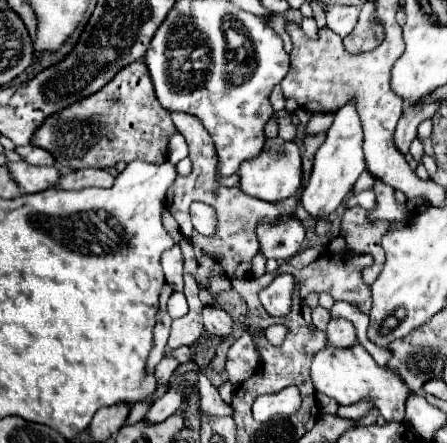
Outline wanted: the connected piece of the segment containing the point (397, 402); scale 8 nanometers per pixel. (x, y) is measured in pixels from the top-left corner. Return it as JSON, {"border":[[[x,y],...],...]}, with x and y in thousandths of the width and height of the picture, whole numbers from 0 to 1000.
{"border":[[[805,777],[770,790],[729,781],[720,795],[711,795],[698,813],[698,862],[711,885],[747,898],[756,912],[796,912],[823,903],[837,912],[837,921],[846,921],[846,930],[864,948],[881,953],[904,948],[908,903],[922,889],[895,849],[886,849],[877,835],[859,826],[846,826]]]}

